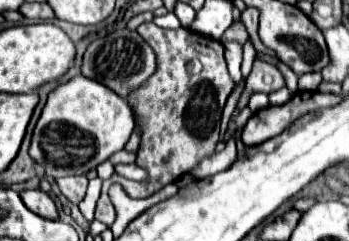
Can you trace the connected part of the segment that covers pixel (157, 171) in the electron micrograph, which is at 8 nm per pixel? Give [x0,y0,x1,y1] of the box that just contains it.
[96,23,234,225]

